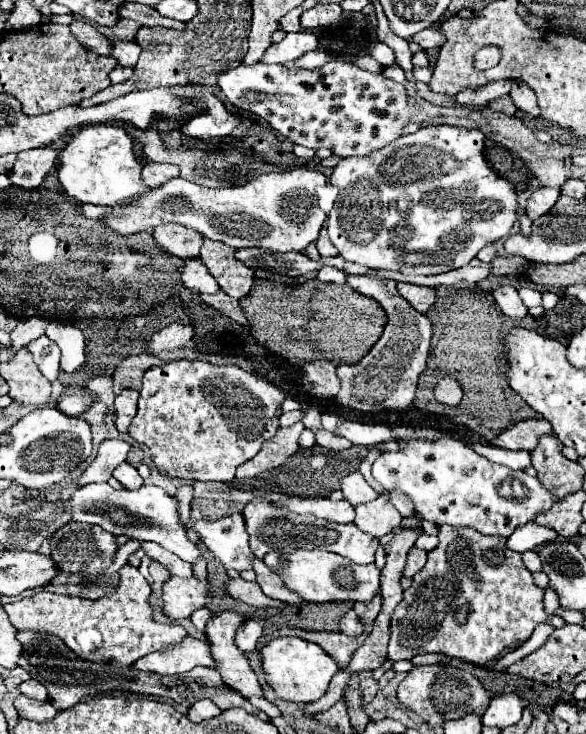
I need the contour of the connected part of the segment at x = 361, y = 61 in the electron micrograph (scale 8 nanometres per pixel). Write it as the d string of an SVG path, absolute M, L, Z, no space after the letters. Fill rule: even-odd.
M360 56L360 58L356 58L354 64L356 64L358 68L368 70L368 72L374 72L374 74L380 74L382 68L384 68L384 66L380 66L376 60L372 60L372 58L368 58L368 56Z

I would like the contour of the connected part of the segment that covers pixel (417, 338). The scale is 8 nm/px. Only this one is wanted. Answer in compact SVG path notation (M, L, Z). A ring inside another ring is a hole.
M346 276L346 284L364 296L378 300L388 314L388 324L380 340L360 362L336 368L336 376L342 382L340 392L336 394L336 402L358 412L382 412L382 410L400 412L412 408L418 378L426 368L432 322L424 314L414 312L414 308L398 294L394 280Z

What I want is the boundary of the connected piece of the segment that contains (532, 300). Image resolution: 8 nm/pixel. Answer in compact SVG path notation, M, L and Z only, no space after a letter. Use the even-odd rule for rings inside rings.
M520 288L518 292L520 292L522 302L524 302L528 308L540 306L540 304L542 304L542 294L540 294L538 290L532 290L532 288Z

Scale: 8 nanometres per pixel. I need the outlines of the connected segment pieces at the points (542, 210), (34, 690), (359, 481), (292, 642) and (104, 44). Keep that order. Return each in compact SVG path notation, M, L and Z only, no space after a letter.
M536 188L528 200L528 206L526 206L526 214L528 218L534 222L540 218L540 214L546 214L558 200L560 196L560 190L556 188Z
M36 680L22 682L22 684L18 686L18 690L20 690L20 694L24 694L24 696L28 696L28 698L34 698L34 700L48 700L46 688L44 688L40 682L36 682Z
M360 472L348 474L348 476L342 480L340 490L344 492L344 498L346 498L352 506L358 506L358 504L364 504L364 502L370 502L370 500L378 498L378 494L372 490L372 486L364 480L364 476L362 476Z
M294 636L270 640L264 648L260 648L260 654L262 654L262 672L266 674L266 684L276 692L280 700L286 702L308 704L320 700L328 690L332 676L338 672L336 662L318 644Z
M74 20L70 24L70 30L78 38L78 42L82 46L86 46L88 50L94 50L96 54L104 54L104 56L108 56L112 52L112 42L104 34L100 34L92 24L88 24L84 20Z

